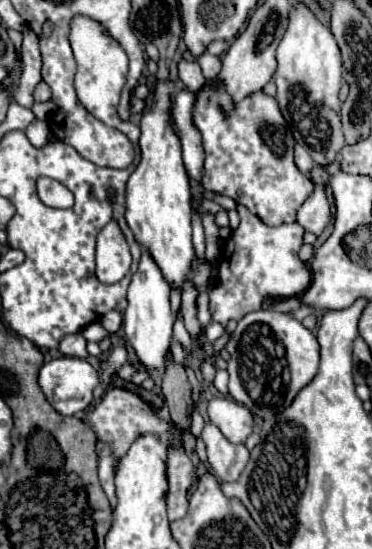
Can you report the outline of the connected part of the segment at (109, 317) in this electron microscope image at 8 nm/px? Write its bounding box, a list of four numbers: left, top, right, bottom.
[100,310,122,334]

